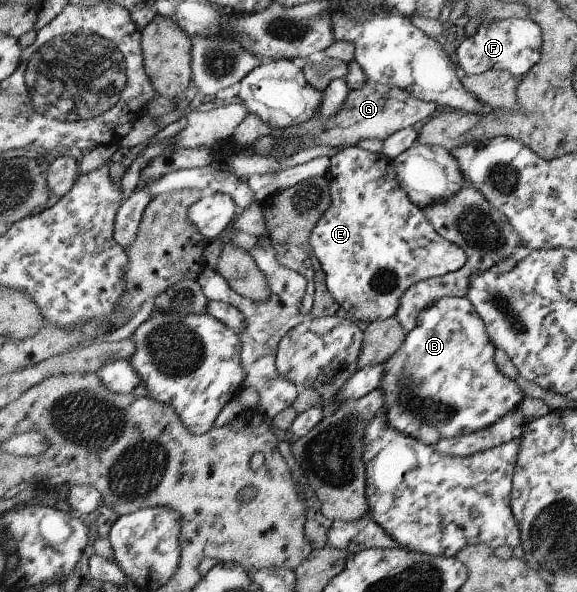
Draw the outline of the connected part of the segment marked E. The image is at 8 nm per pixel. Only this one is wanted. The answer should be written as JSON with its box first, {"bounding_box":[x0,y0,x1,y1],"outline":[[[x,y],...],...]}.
{"bounding_box":[310,146,467,323],"outline":[[[349,146],[342,151],[336,153],[330,158],[331,167],[327,173],[327,177],[331,180],[332,207],[312,231],[310,239],[313,248],[312,258],[316,259],[325,273],[325,283],[327,289],[331,293],[331,297],[343,308],[346,313],[349,313],[355,321],[365,321],[365,323],[373,323],[377,320],[392,318],[400,309],[400,303],[403,301],[404,293],[409,287],[423,281],[423,279],[433,278],[435,276],[443,277],[445,274],[457,271],[465,265],[467,255],[463,247],[459,244],[450,242],[449,239],[441,236],[436,228],[432,226],[431,221],[424,215],[424,212],[417,207],[415,203],[408,197],[408,193],[401,188],[400,181],[397,180],[396,167],[381,154],[373,154],[360,146]]]}

